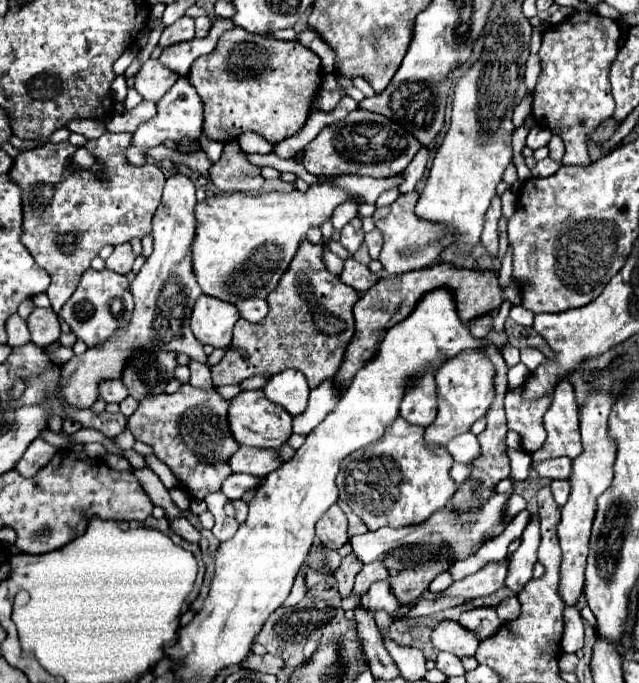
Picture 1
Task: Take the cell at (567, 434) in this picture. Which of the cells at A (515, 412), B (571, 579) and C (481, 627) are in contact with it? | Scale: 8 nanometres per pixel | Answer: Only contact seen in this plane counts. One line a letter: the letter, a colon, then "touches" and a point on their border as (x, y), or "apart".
A: touches (544, 426)
B: touches (580, 435)
C: apart

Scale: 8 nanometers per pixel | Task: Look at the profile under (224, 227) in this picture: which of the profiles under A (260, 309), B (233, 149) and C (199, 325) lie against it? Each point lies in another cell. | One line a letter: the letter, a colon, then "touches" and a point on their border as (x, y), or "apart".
A: touches (251, 297)
B: touches (238, 191)
C: touches (219, 298)

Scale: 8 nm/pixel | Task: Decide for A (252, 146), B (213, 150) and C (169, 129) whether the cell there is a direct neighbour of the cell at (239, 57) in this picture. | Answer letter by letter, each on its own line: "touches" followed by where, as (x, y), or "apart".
A: touches (256, 133)
B: touches (212, 138)
C: touches (199, 98)

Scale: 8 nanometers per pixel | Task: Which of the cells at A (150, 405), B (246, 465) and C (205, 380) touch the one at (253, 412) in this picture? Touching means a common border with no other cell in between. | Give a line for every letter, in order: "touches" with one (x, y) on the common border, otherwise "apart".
A: touches (228, 426)
B: touches (257, 447)
C: apart

